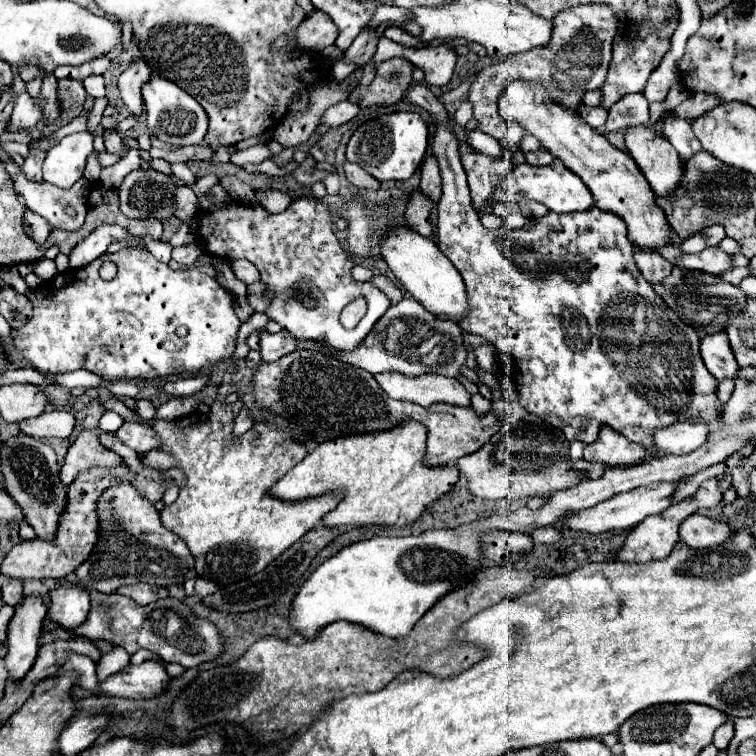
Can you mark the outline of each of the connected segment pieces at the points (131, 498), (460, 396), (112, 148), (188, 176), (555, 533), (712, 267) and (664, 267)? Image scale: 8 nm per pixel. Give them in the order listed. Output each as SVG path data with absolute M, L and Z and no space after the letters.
M119 484L103 492L97 500L97 514L101 532L97 548L89 560L75 570L75 580L81 580L85 588L97 588L97 592L109 594L123 584L147 582L167 588L197 578L195 560L187 544L161 524L155 506L141 498L131 484Z
M397 372L377 374L377 384L395 400L409 400L421 406L447 402L455 406L471 406L471 394L457 378L439 374L429 376L401 376Z
M105 130L103 132L103 140L105 140L105 148L111 154L119 154L123 148L123 138L117 130Z
M184 163L171 164L172 174L184 180L187 184L192 184L197 180L197 177L185 166Z
M543 526L543 528L535 528L531 532L533 542L541 542L541 544L553 544L557 540L561 540L561 532L555 526Z
M717 246L705 248L699 254L681 254L673 266L685 268L685 270L699 270L707 274L721 274L723 270L731 268L731 256L719 250Z
M635 246L635 264L637 268L641 270L643 278L647 282L661 282L665 276L669 276L671 272L671 262L665 260L663 256L659 256L657 250L651 250L651 248L641 248L641 246Z

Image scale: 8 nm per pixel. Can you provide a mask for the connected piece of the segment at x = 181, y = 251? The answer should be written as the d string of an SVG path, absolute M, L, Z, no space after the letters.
M193 242L193 244L189 244L189 246L179 246L179 248L173 248L171 258L173 258L173 260L177 260L177 262L181 262L181 264L191 266L191 264L197 260L197 256L199 256L201 252L203 252L201 244Z

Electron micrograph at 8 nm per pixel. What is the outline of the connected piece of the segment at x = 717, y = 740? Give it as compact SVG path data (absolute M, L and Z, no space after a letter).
M729 720L729 722L725 722L725 724L715 732L713 744L715 744L715 748L725 750L725 748L729 746L729 740L731 740L731 738L733 738L733 722Z

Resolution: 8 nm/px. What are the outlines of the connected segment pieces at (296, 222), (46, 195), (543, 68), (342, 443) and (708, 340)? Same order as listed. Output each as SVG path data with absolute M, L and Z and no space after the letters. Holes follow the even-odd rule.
M303 196L303 198L293 200L291 206L281 214L271 214L261 206L227 202L225 206L213 206L211 210L197 214L195 220L197 220L197 240L201 236L205 252L225 258L225 260L245 258L255 264L255 268L261 274L261 282L267 286L265 292L271 294L271 302L269 302L265 314L273 322L277 322L279 326L289 330L297 340L327 342L329 346L333 346L337 350L353 350L357 344L363 342L363 338L369 334L373 324L391 306L389 298L379 288L375 288L371 282L353 280L351 268L355 266L355 260L339 244L335 230L333 230L333 216L331 216L329 208L313 196ZM355 298L367 300L367 314L353 330L347 330L341 326L339 316L341 316L341 310Z
M19 170L13 178L15 184L15 192L23 196L25 206L33 212L37 212L39 216L43 216L53 228L61 228L61 230L79 230L85 222L85 214L87 214L87 194L89 194L89 182L85 178L81 178L73 188L69 190L61 190L49 182L35 182L29 180L25 176L23 170Z
M583 4L559 12L553 18L553 36L547 46L509 56L505 62L487 66L485 70L479 72L477 80L469 90L469 102L473 104L473 118L479 120L479 130L497 138L503 148L511 152L519 150L519 140L525 136L525 132L515 124L505 122L499 116L497 108L497 98L517 78L535 80L547 88L549 96L555 102L559 102L565 108L577 108L581 104L581 96L587 90L595 90L603 84L611 62L611 46L617 28L619 28L617 16L613 16L613 10L607 4Z
M405 420L405 424L397 424L391 432L373 432L363 436L341 436L341 440L329 440L319 444L307 458L303 458L297 466L293 466L273 488L273 496L289 502L297 502L311 496L321 496L327 492L343 492L345 498L337 504L333 512L323 518L323 526L327 528L347 528L347 526L369 526L369 524L387 524L387 526L407 526L415 522L421 512L441 496L445 496L459 480L459 472L453 466L437 466L429 468L423 464L425 458L425 426L415 420Z
M725 332L701 336L701 358L717 380L723 380L727 376L735 378L739 370L737 360L733 360L735 356L733 356L733 350L729 346Z

